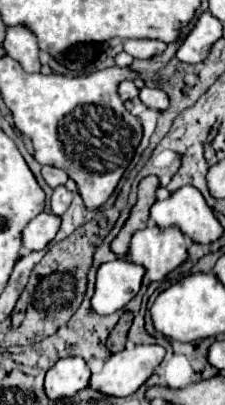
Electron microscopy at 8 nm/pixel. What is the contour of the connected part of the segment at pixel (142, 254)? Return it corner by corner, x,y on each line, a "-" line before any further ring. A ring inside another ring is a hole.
149,225
141,231
133,233
133,239
129,243
129,259
137,265
145,267
145,279
147,281
161,281
167,273
177,269
187,259
187,243
185,235
177,227
161,229
157,225

